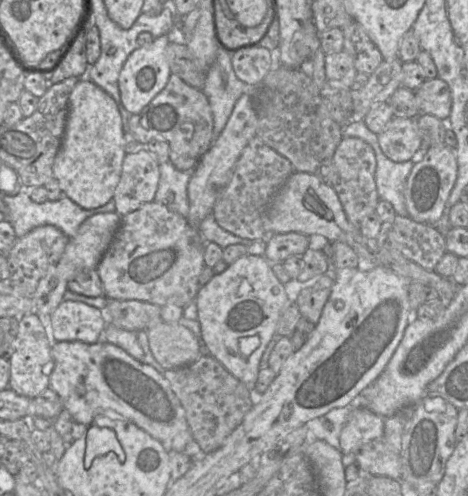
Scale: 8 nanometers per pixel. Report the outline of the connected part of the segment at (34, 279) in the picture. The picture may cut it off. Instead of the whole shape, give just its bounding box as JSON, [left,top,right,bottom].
[5,225,69,297]

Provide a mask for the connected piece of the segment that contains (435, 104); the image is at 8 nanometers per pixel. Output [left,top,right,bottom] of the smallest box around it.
[415,78,452,120]

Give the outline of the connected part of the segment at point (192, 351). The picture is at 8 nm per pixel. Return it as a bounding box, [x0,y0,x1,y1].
[146,319,202,370]

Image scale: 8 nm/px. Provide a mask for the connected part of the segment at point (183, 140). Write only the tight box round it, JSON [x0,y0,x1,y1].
[129,74,214,171]

